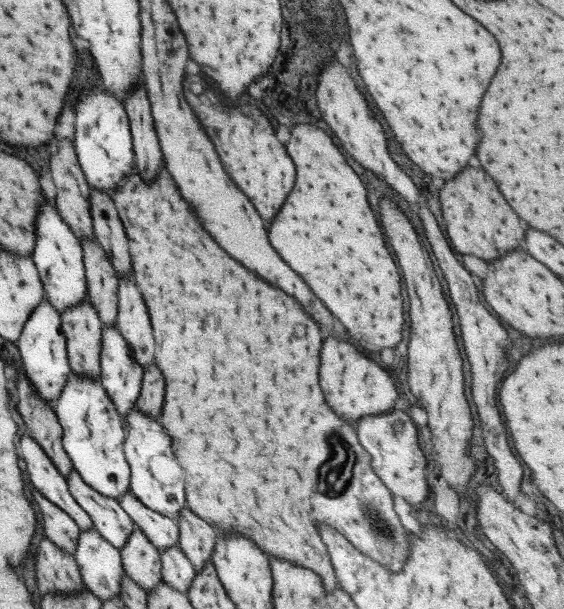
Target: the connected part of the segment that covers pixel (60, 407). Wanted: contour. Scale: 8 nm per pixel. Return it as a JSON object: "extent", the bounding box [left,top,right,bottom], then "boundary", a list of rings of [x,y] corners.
{"extent":[53,373,130,499],"boundary":[[[71,373],[53,408],[62,425],[64,450],[83,481],[101,495],[113,499],[130,491],[130,467],[124,454],[124,420],[117,413],[99,377]]]}

